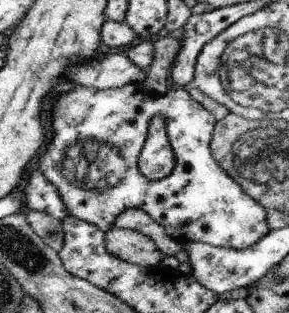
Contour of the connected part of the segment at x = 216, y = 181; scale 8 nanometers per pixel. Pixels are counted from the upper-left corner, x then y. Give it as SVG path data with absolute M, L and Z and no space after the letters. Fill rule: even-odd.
M141 83L107 89L77 85L68 92L54 93L48 107L51 114L51 121L48 122L51 123L53 134L39 155L38 170L55 185L70 216L96 225L106 232L114 227L121 212L139 208L162 225L171 239L181 244L196 241L236 250L255 245L270 232L267 210L247 195L215 161L210 143L216 119L190 96L187 87L171 86L167 93L161 95L147 90ZM157 114L163 114L166 121L166 134L174 153L174 166L164 178L150 180L140 172L138 157L148 136L150 119Z

